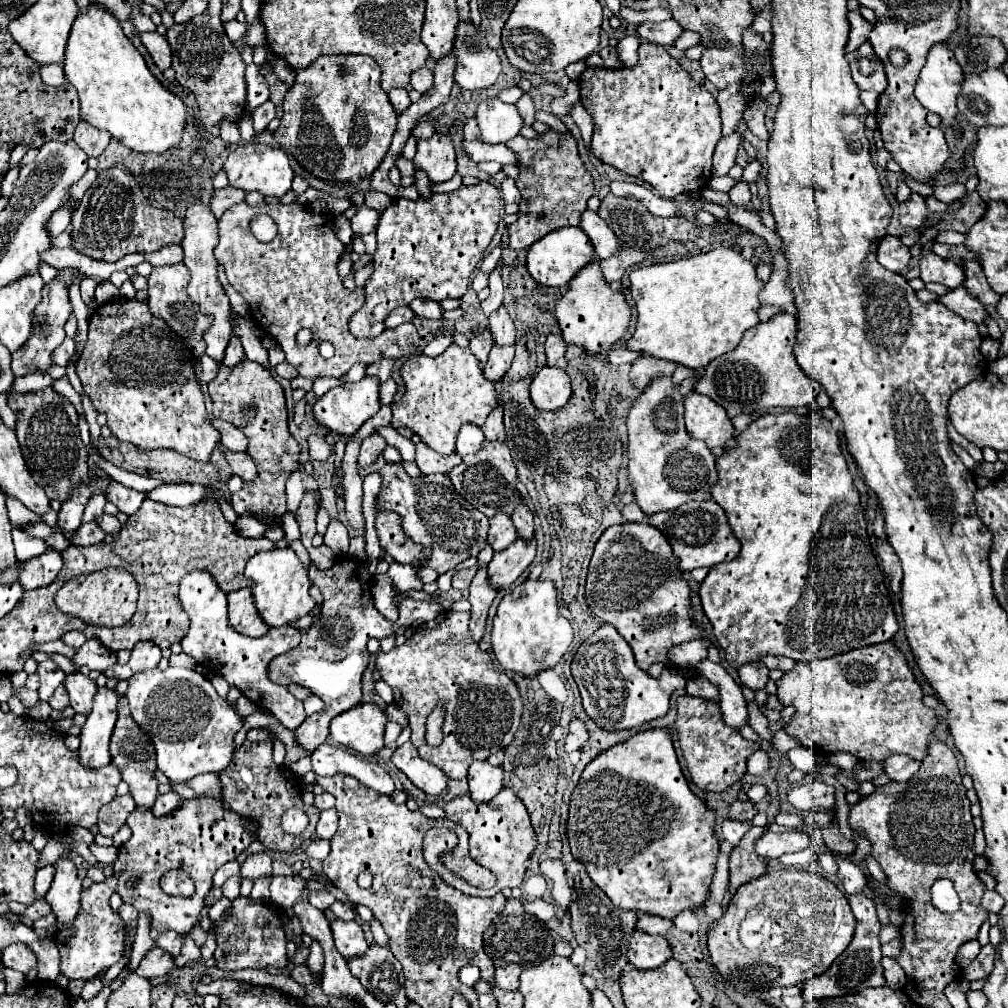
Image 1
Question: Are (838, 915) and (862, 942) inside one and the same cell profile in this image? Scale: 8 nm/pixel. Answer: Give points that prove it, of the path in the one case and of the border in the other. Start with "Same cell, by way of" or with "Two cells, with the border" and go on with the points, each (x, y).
Two cells, with the border (831, 967), (835, 959), (838, 959), (839, 955), (842, 955), (843, 951), (847, 950), (855, 934), (856, 919), (851, 911), (848, 896)

